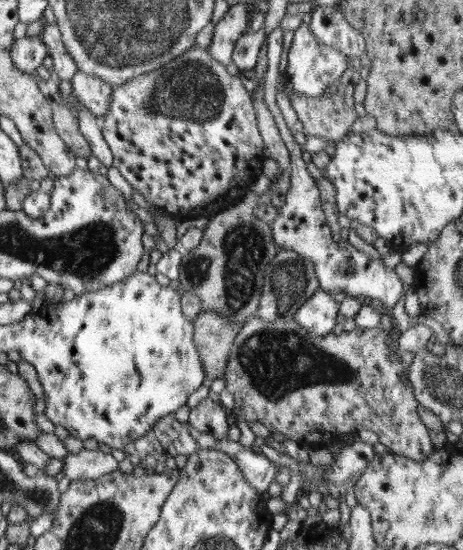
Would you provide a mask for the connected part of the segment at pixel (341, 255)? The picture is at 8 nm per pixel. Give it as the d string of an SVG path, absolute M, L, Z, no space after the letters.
M278 26L274 28L267 37L268 46L268 70L264 82L264 100L275 119L282 141L289 150L291 156L291 176L290 188L285 196L285 204L279 214L272 222L272 236L276 243L277 250L295 250L305 259L310 259L315 264L319 288L335 296L338 292L344 291L348 297L357 298L364 303L372 300L379 300L386 307L394 307L398 300L405 294L404 285L400 278L390 267L387 267L381 259L371 258L370 255L362 253L347 244L337 245L332 241L332 233L324 211L322 211L319 189L320 185L312 178L306 169L306 162L302 159L300 138L292 135L286 126L283 115L276 103L276 94L279 79L280 56L283 52L283 33L284 30Z

